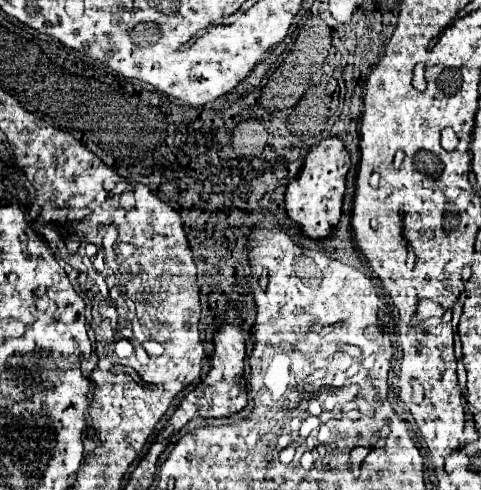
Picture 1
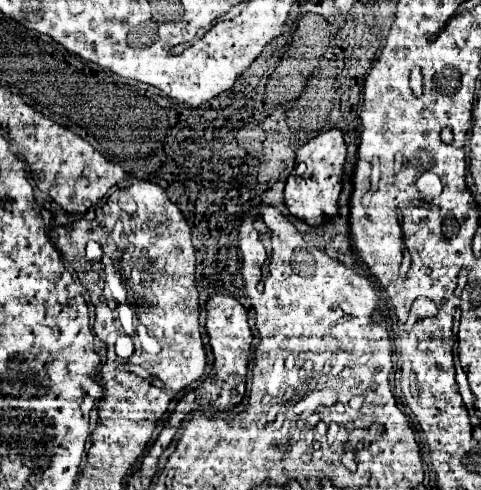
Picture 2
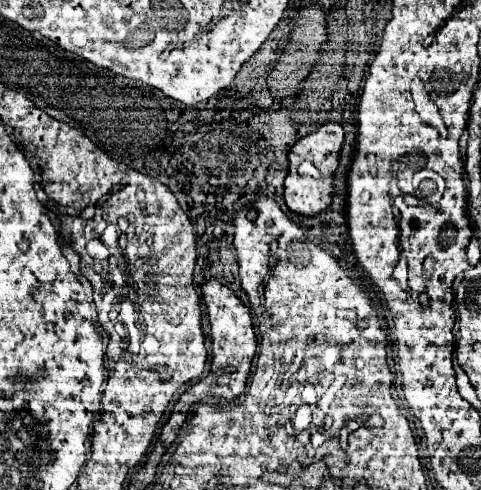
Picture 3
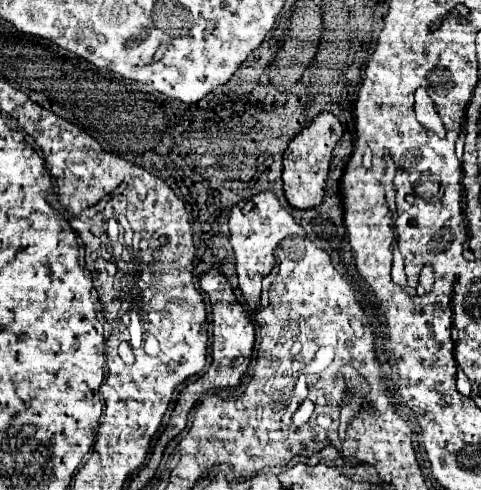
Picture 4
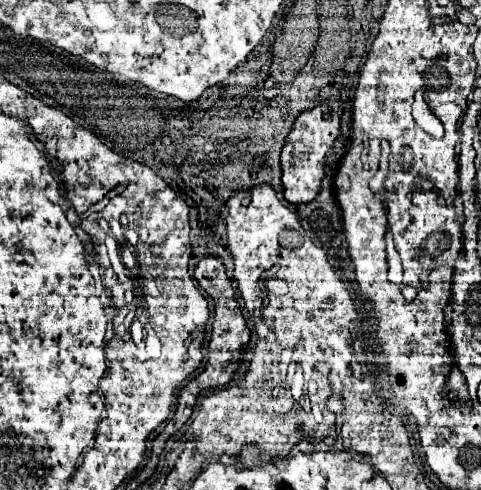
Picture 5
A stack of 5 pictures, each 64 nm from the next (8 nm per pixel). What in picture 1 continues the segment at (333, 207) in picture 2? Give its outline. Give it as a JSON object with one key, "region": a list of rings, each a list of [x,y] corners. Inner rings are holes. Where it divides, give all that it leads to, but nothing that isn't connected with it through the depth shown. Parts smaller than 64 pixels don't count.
{"region":[[[338,136],[322,138],[308,150],[302,172],[296,176],[296,180],[290,180],[286,188],[286,212],[298,226],[302,226],[306,236],[314,240],[324,238],[338,224],[342,214],[344,182],[348,168],[350,168],[350,156]]]}

